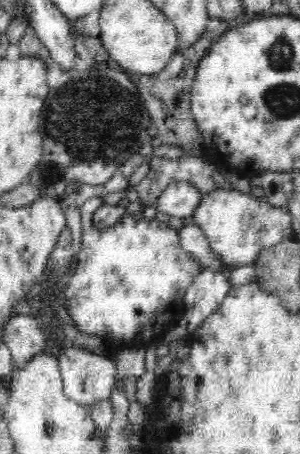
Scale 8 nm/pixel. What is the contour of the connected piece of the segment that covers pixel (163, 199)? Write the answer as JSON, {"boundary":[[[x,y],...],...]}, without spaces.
{"boundary":[[[175,182],[166,187],[166,190],[157,199],[153,210],[164,212],[168,216],[185,218],[194,214],[200,204],[202,193],[190,182]]]}

